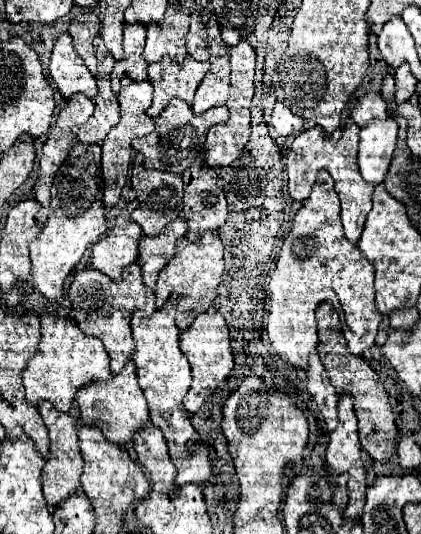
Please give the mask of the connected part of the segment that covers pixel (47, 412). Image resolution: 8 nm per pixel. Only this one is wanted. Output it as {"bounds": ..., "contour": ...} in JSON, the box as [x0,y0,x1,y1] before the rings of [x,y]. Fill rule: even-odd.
{"bounds":[40,401,82,513],"contour":[[[44,401],[44,405],[40,405],[40,417],[44,419],[48,433],[50,433],[50,459],[44,465],[44,475],[42,475],[42,491],[44,491],[44,499],[50,507],[50,511],[54,513],[54,509],[68,499],[70,495],[78,493],[80,489],[80,475],[82,475],[82,453],[80,453],[80,445],[78,445],[78,429],[76,429],[76,419],[70,417],[68,413],[60,413],[56,411],[56,407],[48,401]]]}

